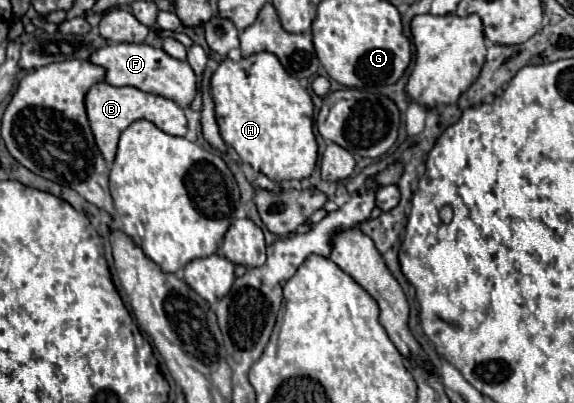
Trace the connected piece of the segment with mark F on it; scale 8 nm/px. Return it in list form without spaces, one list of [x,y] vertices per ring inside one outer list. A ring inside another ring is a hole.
[[[114,44],[96,50],[90,62],[106,68],[106,82],[112,86],[134,86],[150,94],[164,96],[174,100],[182,108],[190,108],[192,100],[196,98],[196,74],[188,62],[176,60],[168,56],[162,48],[154,48],[148,44]]]

